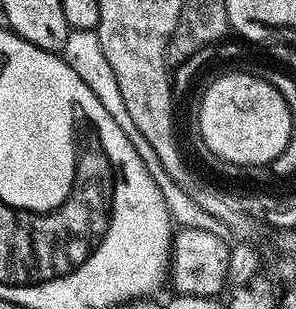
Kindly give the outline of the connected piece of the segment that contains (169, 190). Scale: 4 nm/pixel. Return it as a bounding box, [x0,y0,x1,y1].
[62,29,234,243]

